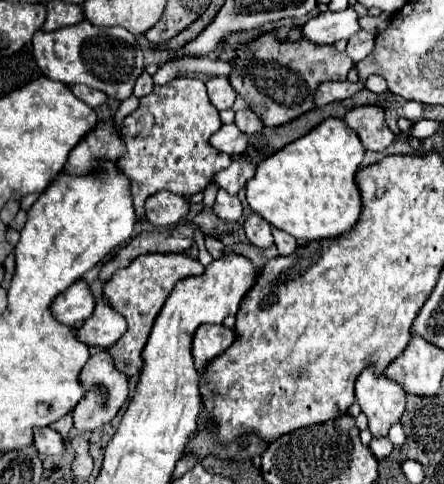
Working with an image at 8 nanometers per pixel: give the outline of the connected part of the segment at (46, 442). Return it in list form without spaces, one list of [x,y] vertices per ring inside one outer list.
[[[34,428],[34,446],[40,454],[62,454],[64,438],[52,428]]]

